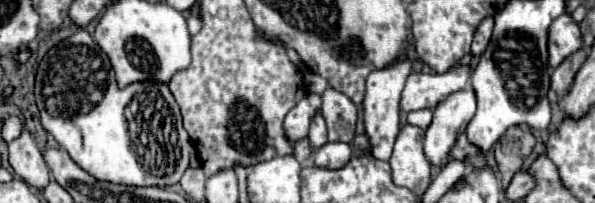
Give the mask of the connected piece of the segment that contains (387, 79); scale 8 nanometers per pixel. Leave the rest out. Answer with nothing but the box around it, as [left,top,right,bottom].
[363,55,411,161]

